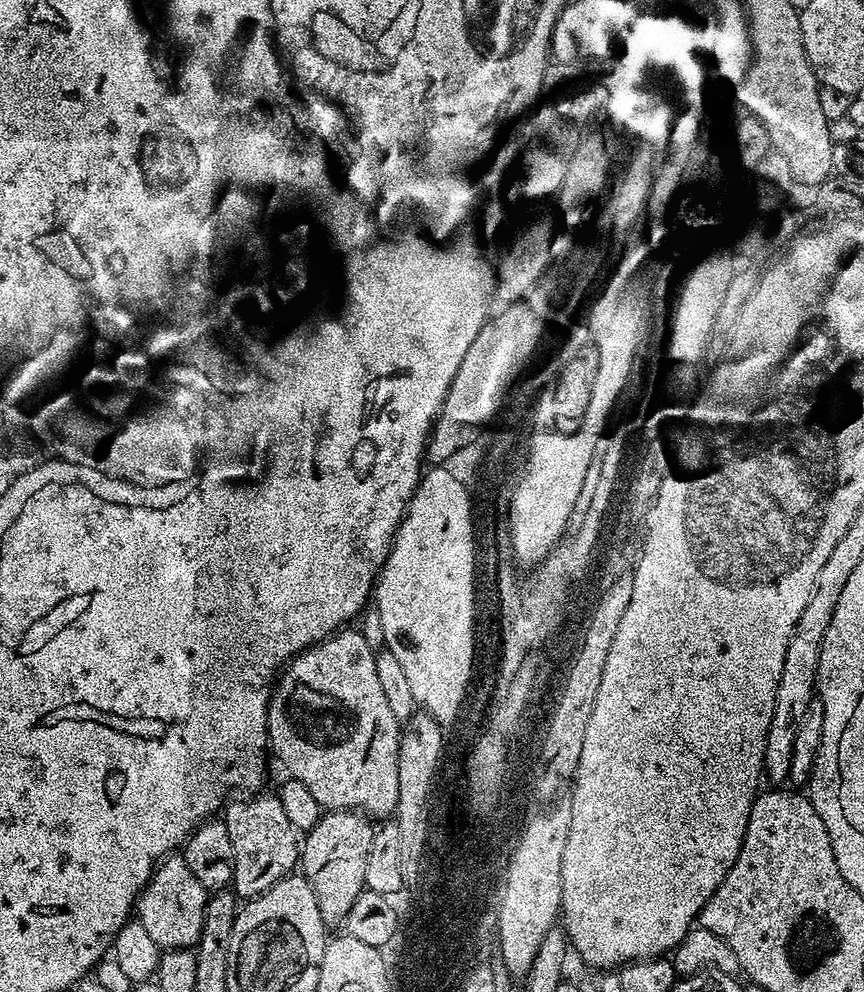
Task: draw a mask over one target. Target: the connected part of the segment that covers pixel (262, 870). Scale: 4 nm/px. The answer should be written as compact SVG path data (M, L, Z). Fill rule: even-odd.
M258 794L256 798L250 798L248 800L238 800L236 802L231 801L225 805L225 808L222 812L222 821L226 826L226 830L228 830L228 836L230 838L230 843L232 844L233 850L233 868L234 868L234 876L233 876L233 883L232 888L233 891L236 893L237 897L240 897L244 900L252 899L255 896L261 894L262 891L266 891L271 887L271 885L276 884L281 879L291 875L299 865L301 859L301 847L300 847L300 834L295 825L290 822L288 817L286 817L286 813L284 811L284 806L282 806L282 802L277 795L272 794L272 796L260 796L264 794Z

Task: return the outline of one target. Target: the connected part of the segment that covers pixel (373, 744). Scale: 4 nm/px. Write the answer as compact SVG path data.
M341 630L321 640L320 643L299 652L293 656L287 664L283 665L278 679L275 681L272 696L268 699L268 742L270 752L273 757L280 759L282 767L288 771L287 775L291 779L302 782L307 790L314 794L314 799L324 810L355 810L363 813L368 818L374 816L386 816L388 818L395 813L396 803L398 802L398 754L400 753L400 733L402 726L394 718L394 712L390 710L390 705L386 702L386 693L382 691L378 679L378 666L376 665L376 652L371 648L369 637L364 636L358 630Z

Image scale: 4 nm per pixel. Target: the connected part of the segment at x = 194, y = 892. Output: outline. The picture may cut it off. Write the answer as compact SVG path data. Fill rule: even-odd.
M181 855L167 856L157 865L136 901L135 913L146 934L161 950L191 949L199 943L209 893L192 873Z

